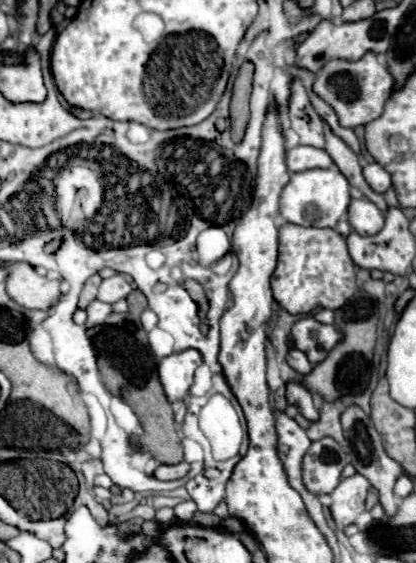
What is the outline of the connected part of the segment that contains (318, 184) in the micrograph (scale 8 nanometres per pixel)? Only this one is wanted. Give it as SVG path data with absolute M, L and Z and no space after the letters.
M309 169L291 175L281 193L281 215L289 223L303 227L335 227L341 215L347 211L349 203L349 181L339 169Z

